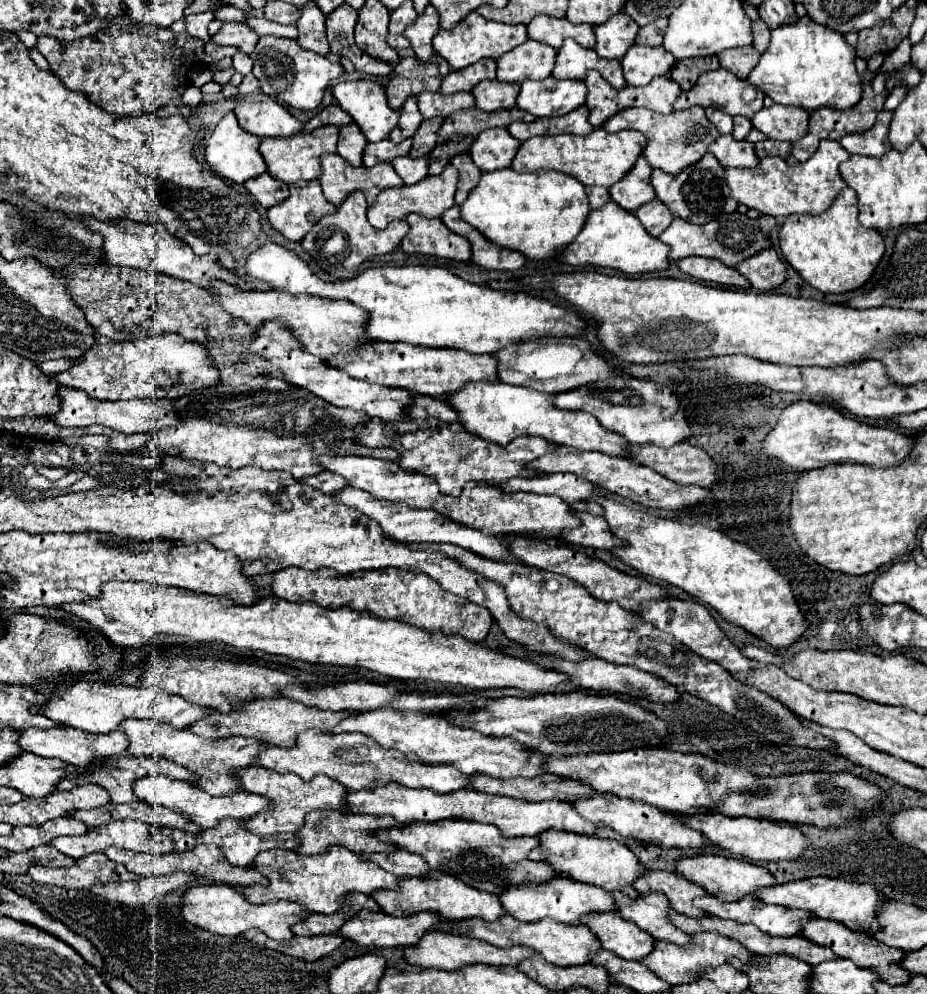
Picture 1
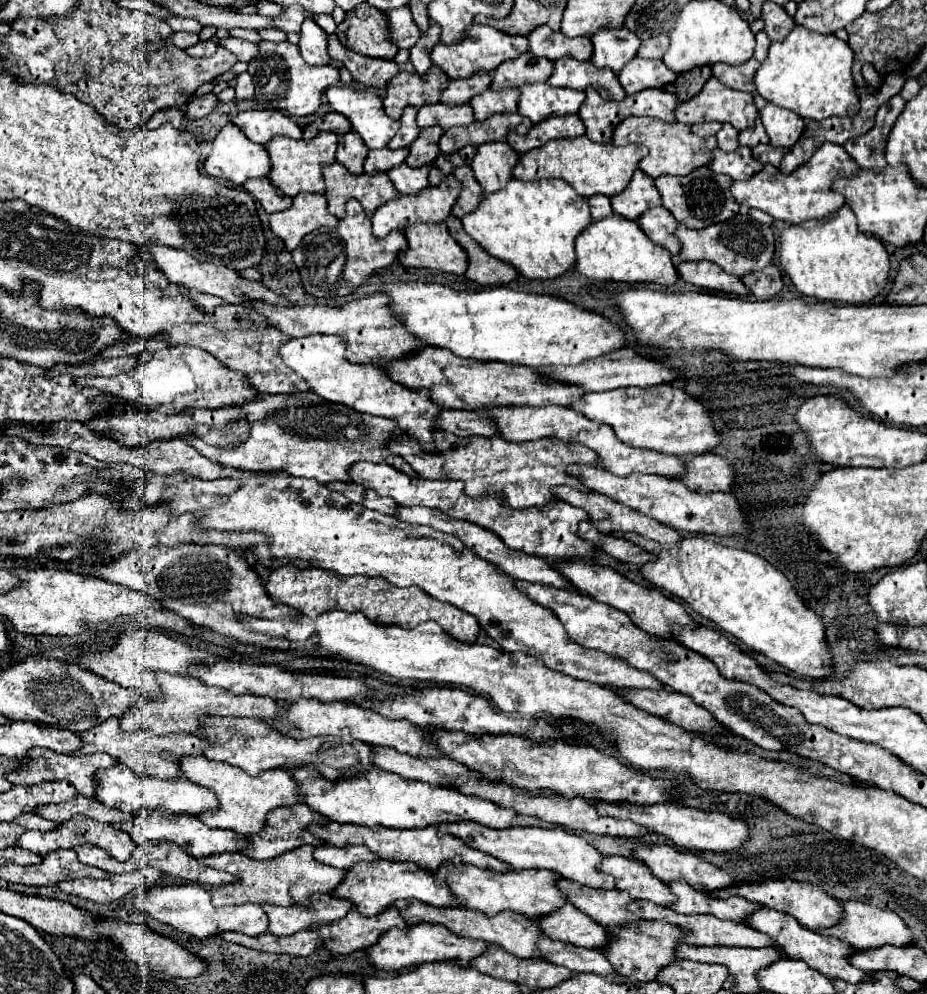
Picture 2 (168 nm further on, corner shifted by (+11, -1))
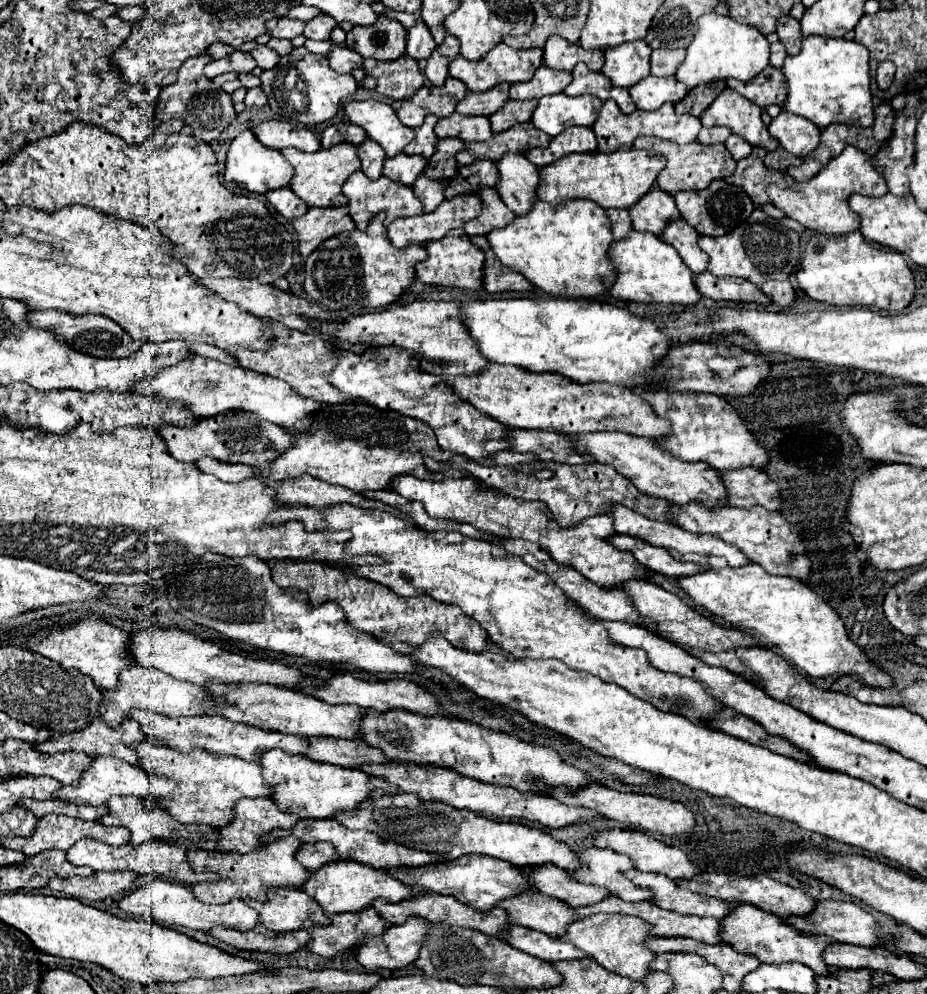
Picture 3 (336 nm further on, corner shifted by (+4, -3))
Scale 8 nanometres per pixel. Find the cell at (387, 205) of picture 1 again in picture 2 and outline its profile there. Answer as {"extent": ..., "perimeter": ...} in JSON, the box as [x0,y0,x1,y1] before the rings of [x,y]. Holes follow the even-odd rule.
{"extent":[371,174,459,238],"perimeter":[[[453,174],[445,176],[439,186],[427,186],[419,194],[401,194],[399,198],[385,202],[383,206],[379,206],[373,212],[373,218],[371,218],[373,234],[377,238],[383,238],[391,230],[401,230],[401,228],[405,228],[409,224],[417,224],[417,222],[443,222],[451,214],[451,206],[457,200],[457,194],[459,194],[459,182],[457,182],[457,178]]]}

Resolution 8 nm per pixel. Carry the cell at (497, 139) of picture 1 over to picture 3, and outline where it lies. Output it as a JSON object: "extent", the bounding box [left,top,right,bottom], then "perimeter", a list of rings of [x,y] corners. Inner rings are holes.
{"extent":[496,154,538,216],"perimeter":[[[512,154],[504,156],[498,162],[500,182],[496,186],[500,198],[508,208],[512,208],[518,216],[524,216],[532,210],[536,202],[536,188],[538,188],[538,168],[526,160],[524,154]]]}

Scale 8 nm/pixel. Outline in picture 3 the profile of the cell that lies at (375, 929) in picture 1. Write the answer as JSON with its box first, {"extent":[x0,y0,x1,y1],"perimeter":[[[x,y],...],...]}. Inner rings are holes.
{"extent":[304,908,388,958],"perimeter":[[[366,908],[364,912],[344,912],[330,916],[328,926],[306,922],[304,928],[312,936],[308,950],[312,954],[332,958],[340,952],[346,952],[348,948],[354,948],[360,938],[364,938],[364,934],[378,936],[388,928],[388,922],[382,920],[374,908]]]}

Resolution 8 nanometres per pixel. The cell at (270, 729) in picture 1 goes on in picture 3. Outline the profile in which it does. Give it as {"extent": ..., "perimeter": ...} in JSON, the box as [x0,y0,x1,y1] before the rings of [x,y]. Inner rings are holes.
{"extent":[100,666,212,728],"perimeter":[[[126,666],[120,672],[120,682],[114,690],[102,690],[102,706],[100,706],[100,718],[108,728],[120,726],[122,718],[126,718],[130,708],[146,708],[154,710],[162,716],[204,716],[212,708],[212,698],[204,698],[204,688],[196,684],[188,684],[182,680],[176,680],[164,672],[150,670],[144,666]]]}

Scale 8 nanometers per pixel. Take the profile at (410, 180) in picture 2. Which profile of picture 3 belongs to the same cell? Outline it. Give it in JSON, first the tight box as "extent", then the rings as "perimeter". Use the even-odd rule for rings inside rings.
{"extent":[412,176,448,212],"perimeter":[[[420,176],[420,180],[416,180],[412,188],[414,194],[420,198],[420,202],[424,204],[424,210],[434,212],[444,202],[446,186],[448,186],[446,180],[428,180],[426,176]]]}

